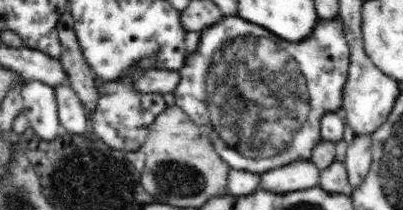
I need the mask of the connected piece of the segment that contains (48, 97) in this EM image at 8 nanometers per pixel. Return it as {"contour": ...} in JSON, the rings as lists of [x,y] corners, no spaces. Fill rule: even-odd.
{"contour":[[[25,81],[21,86],[23,113],[29,120],[29,126],[42,140],[54,140],[61,130],[58,118],[55,88],[39,81]]]}

